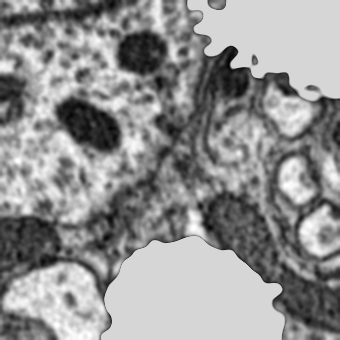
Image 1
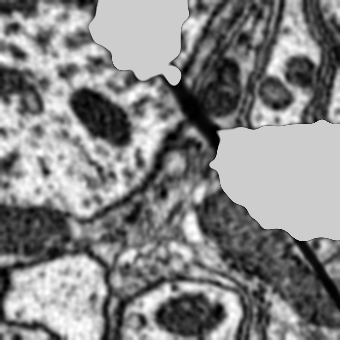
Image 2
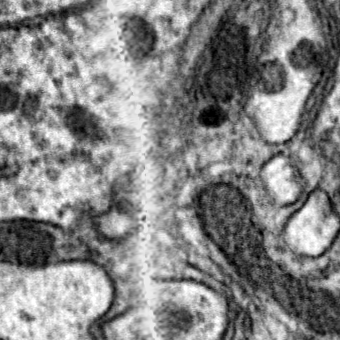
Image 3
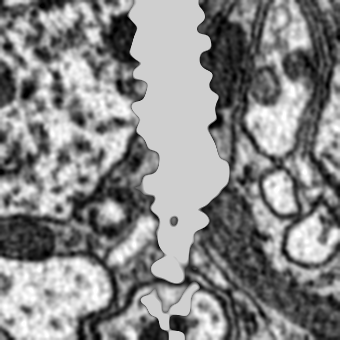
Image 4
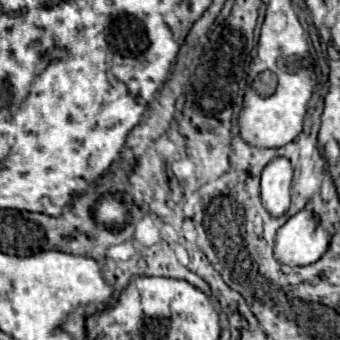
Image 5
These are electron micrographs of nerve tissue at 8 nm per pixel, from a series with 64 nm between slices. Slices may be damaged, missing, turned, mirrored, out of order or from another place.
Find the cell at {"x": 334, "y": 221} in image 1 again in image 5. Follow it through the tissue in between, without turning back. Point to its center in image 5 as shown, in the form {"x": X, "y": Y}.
{"x": 301, "y": 240}

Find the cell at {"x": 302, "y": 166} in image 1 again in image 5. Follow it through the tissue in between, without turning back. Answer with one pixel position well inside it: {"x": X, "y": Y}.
{"x": 275, "y": 186}

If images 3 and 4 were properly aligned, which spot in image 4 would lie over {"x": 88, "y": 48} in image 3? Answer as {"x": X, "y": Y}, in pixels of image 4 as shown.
{"x": 85, "y": 37}

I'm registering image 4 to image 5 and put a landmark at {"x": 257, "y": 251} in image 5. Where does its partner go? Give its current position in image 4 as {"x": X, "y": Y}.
{"x": 262, "y": 250}

